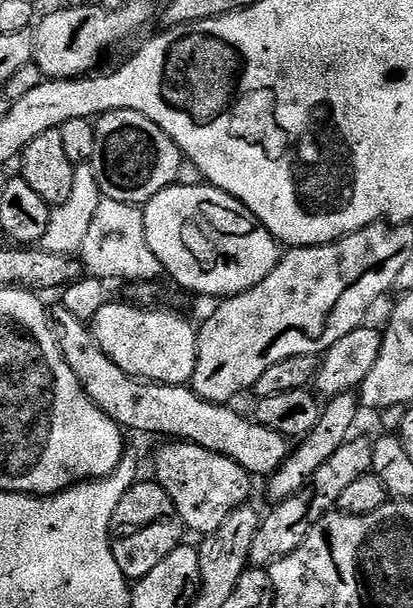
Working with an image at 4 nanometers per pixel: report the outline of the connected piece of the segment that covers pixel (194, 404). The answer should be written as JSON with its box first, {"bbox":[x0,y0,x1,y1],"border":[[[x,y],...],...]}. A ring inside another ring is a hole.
{"bbox":[51,307,290,478],"border":[[[54,307],[51,320],[59,329],[59,343],[67,366],[79,378],[82,390],[89,395],[91,402],[103,410],[122,429],[133,432],[158,432],[161,438],[172,438],[177,442],[198,444],[215,454],[223,454],[239,466],[243,466],[254,477],[268,478],[273,471],[289,457],[290,441],[275,430],[267,430],[256,419],[240,416],[229,404],[213,404],[199,398],[192,387],[183,384],[156,384],[150,380],[139,380],[128,376],[95,342],[93,329],[88,323],[66,308]]]}

